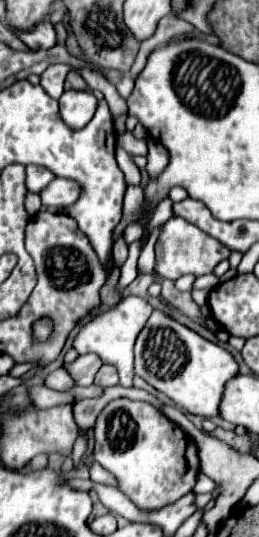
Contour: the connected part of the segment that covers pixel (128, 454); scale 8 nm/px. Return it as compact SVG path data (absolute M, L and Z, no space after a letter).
M115 399L101 411L95 423L93 457L143 511L157 511L191 493L199 475L199 455L193 439L145 401Z

